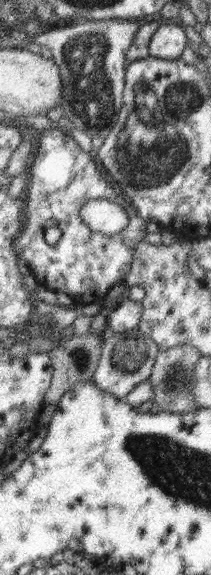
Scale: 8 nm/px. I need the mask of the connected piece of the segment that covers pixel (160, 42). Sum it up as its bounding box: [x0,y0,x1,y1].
[149,21,188,60]

